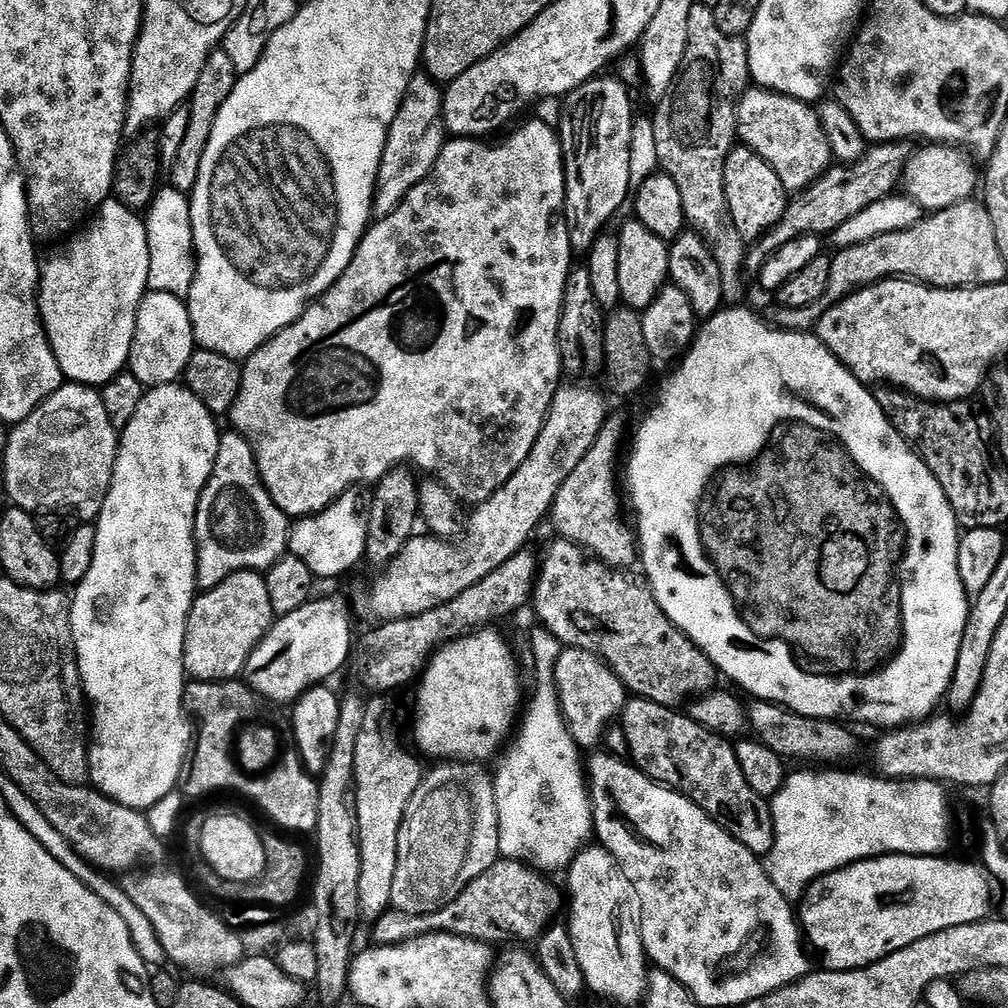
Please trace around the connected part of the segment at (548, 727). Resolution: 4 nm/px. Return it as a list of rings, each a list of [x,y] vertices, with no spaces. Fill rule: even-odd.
[[[556,666],[540,668],[534,672],[536,690],[528,712],[522,718],[515,735],[514,746],[507,749],[508,757],[494,772],[496,809],[498,810],[498,846],[505,860],[519,860],[536,871],[545,874],[567,871],[577,854],[587,847],[594,834],[590,790],[585,776],[586,770],[579,760],[581,749],[573,740],[568,724],[564,720],[556,688]]]

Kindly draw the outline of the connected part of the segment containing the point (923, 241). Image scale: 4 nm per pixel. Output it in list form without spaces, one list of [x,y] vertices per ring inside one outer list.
[[[976,198],[925,215],[906,230],[875,236],[861,244],[852,242],[837,252],[840,253],[832,256],[826,294],[805,308],[777,307],[771,320],[777,329],[789,332],[815,329],[827,309],[879,280],[907,278],[934,288],[978,288],[981,284],[1003,284],[1006,280],[1006,257],[1000,253],[994,222],[987,207]]]

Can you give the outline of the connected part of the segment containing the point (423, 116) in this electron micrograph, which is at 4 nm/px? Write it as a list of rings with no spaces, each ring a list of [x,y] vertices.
[[[420,70],[408,81],[404,101],[388,131],[382,162],[376,179],[374,212],[377,217],[388,216],[404,201],[406,194],[414,190],[436,165],[438,154],[446,143],[444,115],[444,93],[441,85],[427,72]]]

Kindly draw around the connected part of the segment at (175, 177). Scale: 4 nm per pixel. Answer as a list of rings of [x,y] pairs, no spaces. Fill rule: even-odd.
[[[217,50],[210,54],[206,66],[202,66],[202,74],[198,78],[196,88],[192,91],[188,109],[190,110],[190,126],[186,126],[186,138],[182,138],[180,149],[176,152],[175,160],[171,161],[172,180],[171,187],[185,194],[191,193],[196,184],[196,179],[200,173],[200,163],[202,154],[206,150],[206,142],[210,138],[210,130],[216,121],[218,110],[226,102],[226,98],[231,94],[232,87],[236,85],[238,73],[234,62],[223,52]]]

